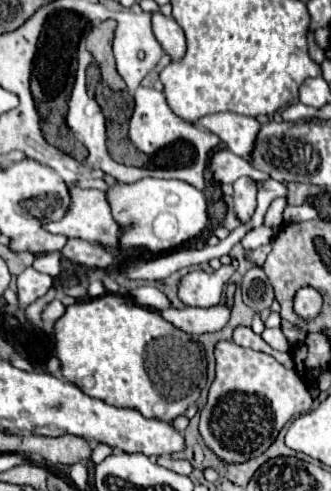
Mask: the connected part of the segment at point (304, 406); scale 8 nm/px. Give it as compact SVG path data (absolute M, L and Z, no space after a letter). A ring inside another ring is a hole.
M225 340L215 344L213 354L215 354L215 380L209 386L207 402L199 412L201 414L199 432L205 444L225 462L245 462L253 456L263 454L277 438L279 430L289 422L289 418L295 418L311 410L313 398L311 392L305 388L305 380L295 370L283 368L273 356Z

